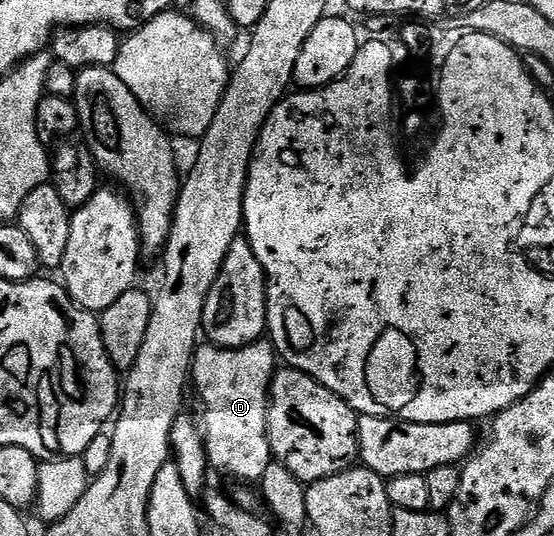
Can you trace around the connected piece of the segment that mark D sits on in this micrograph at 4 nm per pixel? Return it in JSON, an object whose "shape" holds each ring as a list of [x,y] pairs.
{"shape":[[[263,338],[243,348],[218,348],[209,342],[199,343],[194,350],[192,361],[192,388],[198,391],[202,403],[200,427],[206,442],[206,459],[216,473],[227,472],[238,480],[260,482],[264,470],[272,463],[270,443],[268,442],[268,410],[270,409],[270,384],[276,371],[276,353],[273,343]]]}

